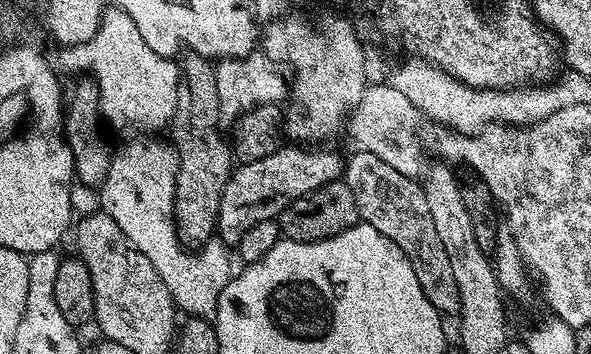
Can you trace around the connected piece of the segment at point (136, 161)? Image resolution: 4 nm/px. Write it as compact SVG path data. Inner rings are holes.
M131 140L120 152L118 149L112 155L109 174L105 174L105 182L98 189L97 196L103 199L102 211L107 212L117 226L121 226L121 234L125 234L132 246L153 262L175 300L176 309L190 317L211 318L217 310L221 290L229 286L233 267L230 258L223 252L203 252L200 256L182 252L185 250L180 247L181 241L175 230L175 179L178 169L179 160L170 143ZM146 160L151 163L147 180L138 180L135 176L142 174Z

